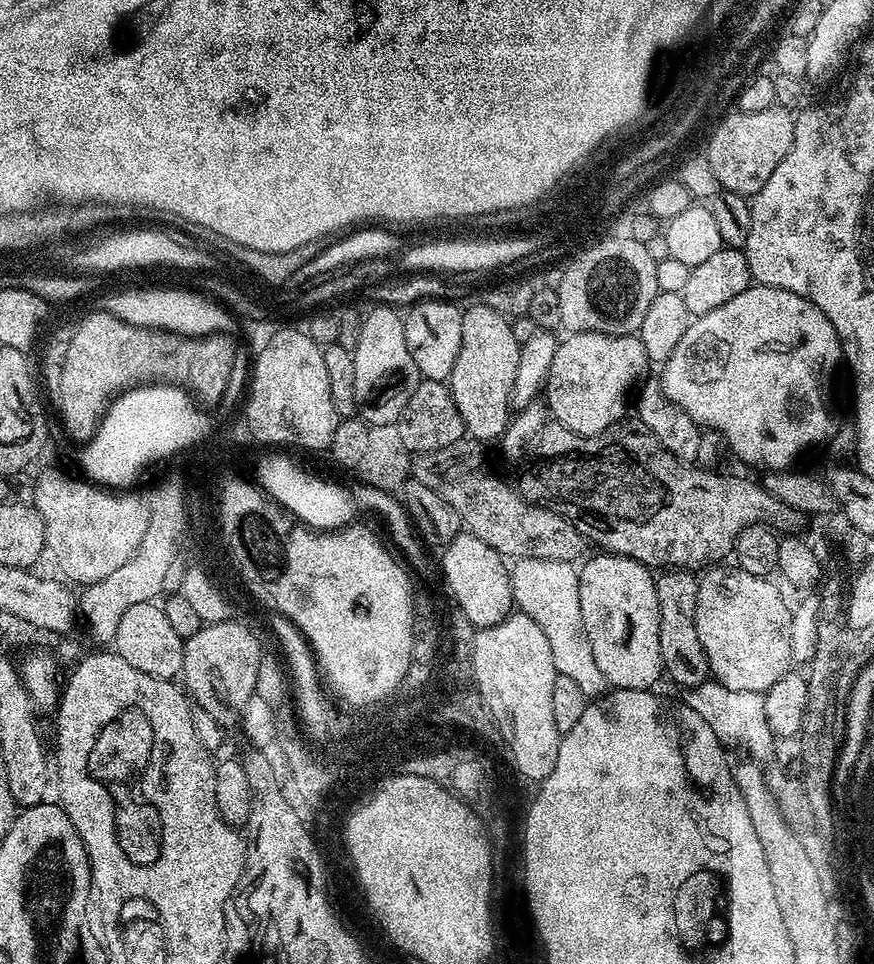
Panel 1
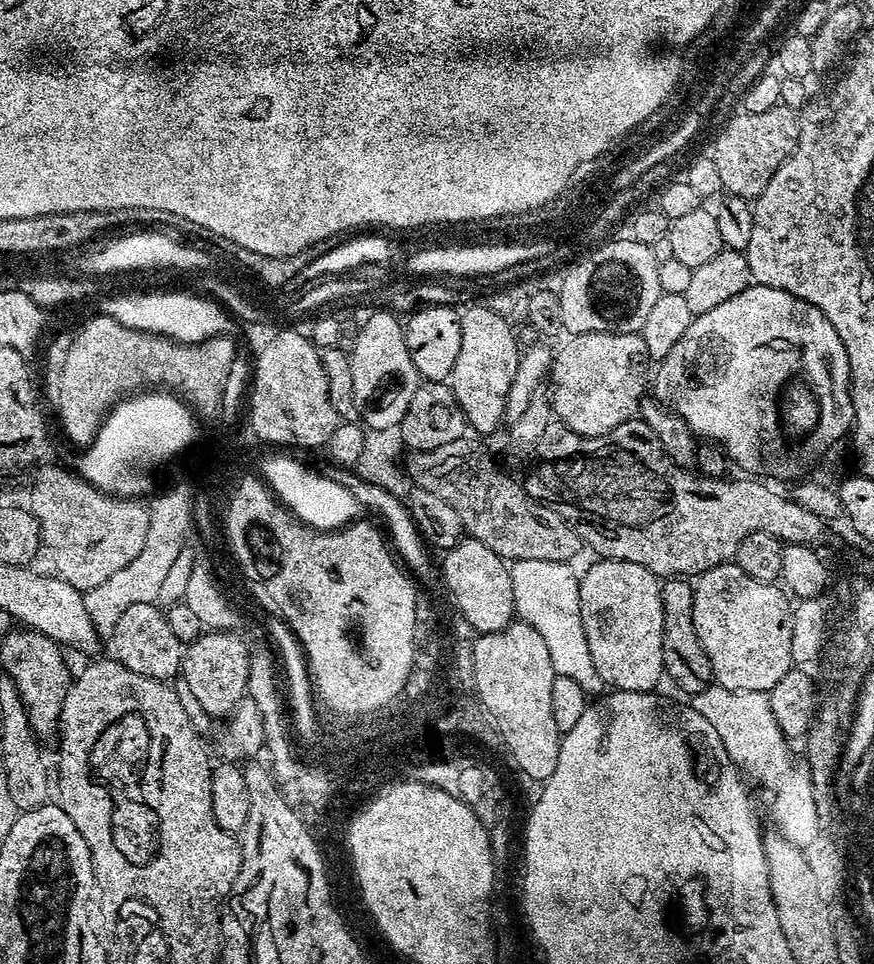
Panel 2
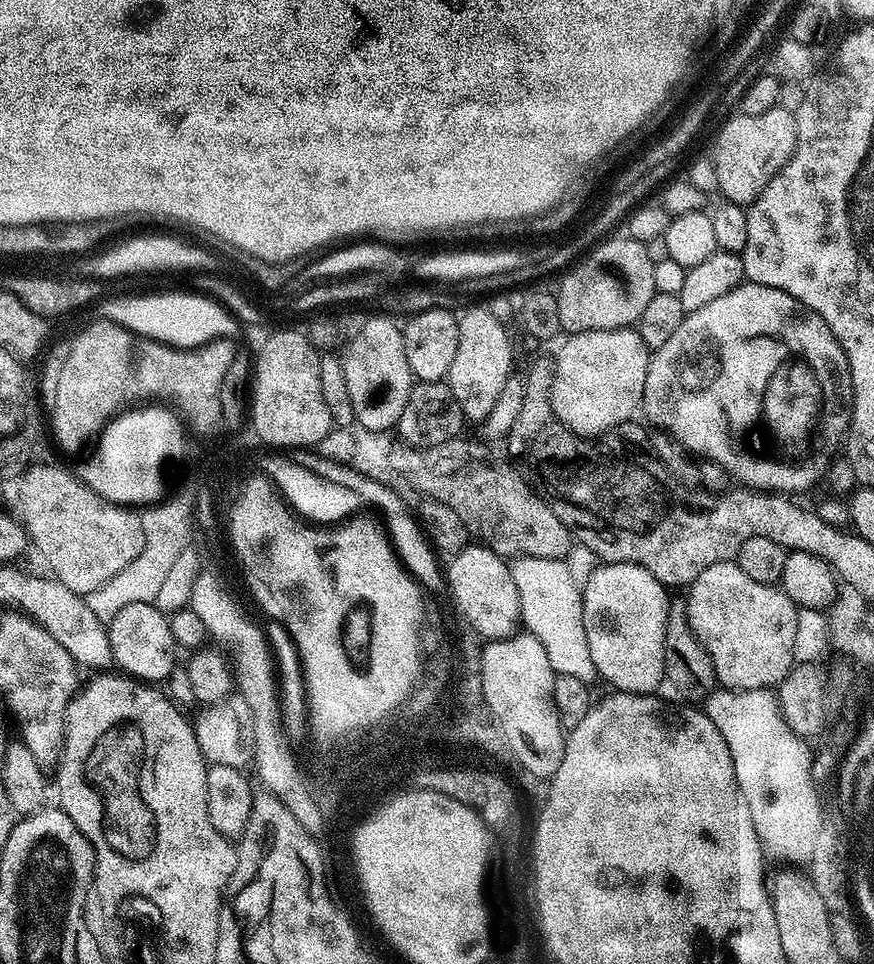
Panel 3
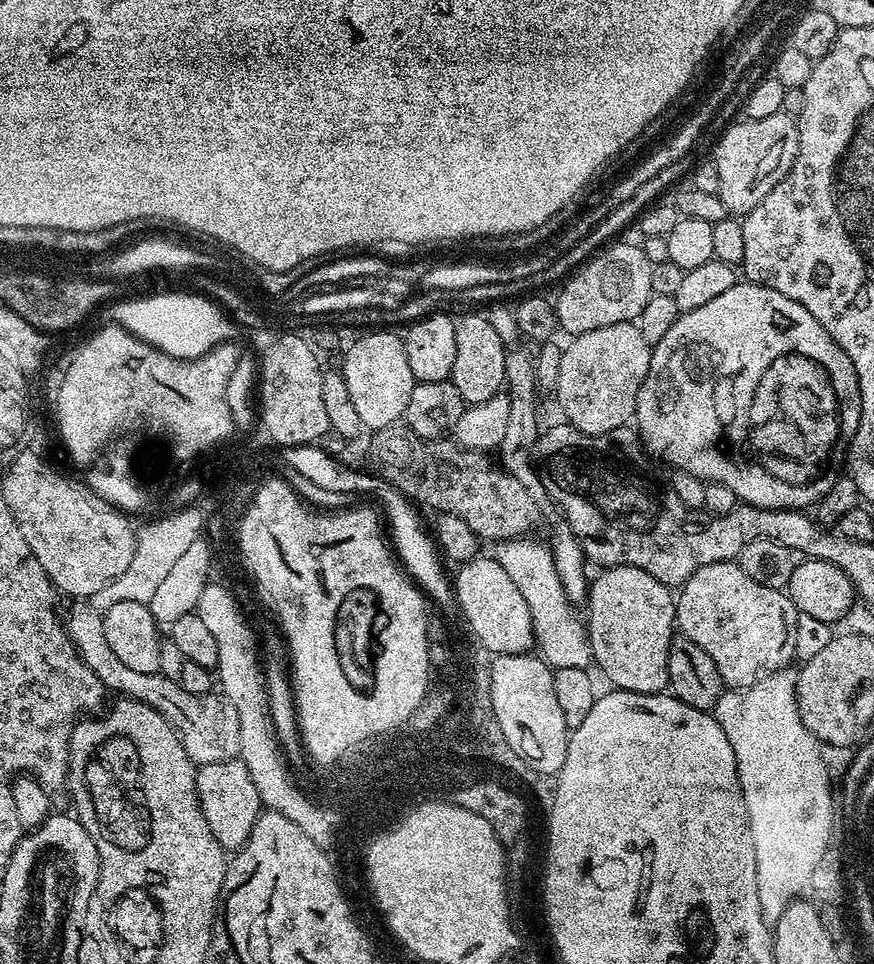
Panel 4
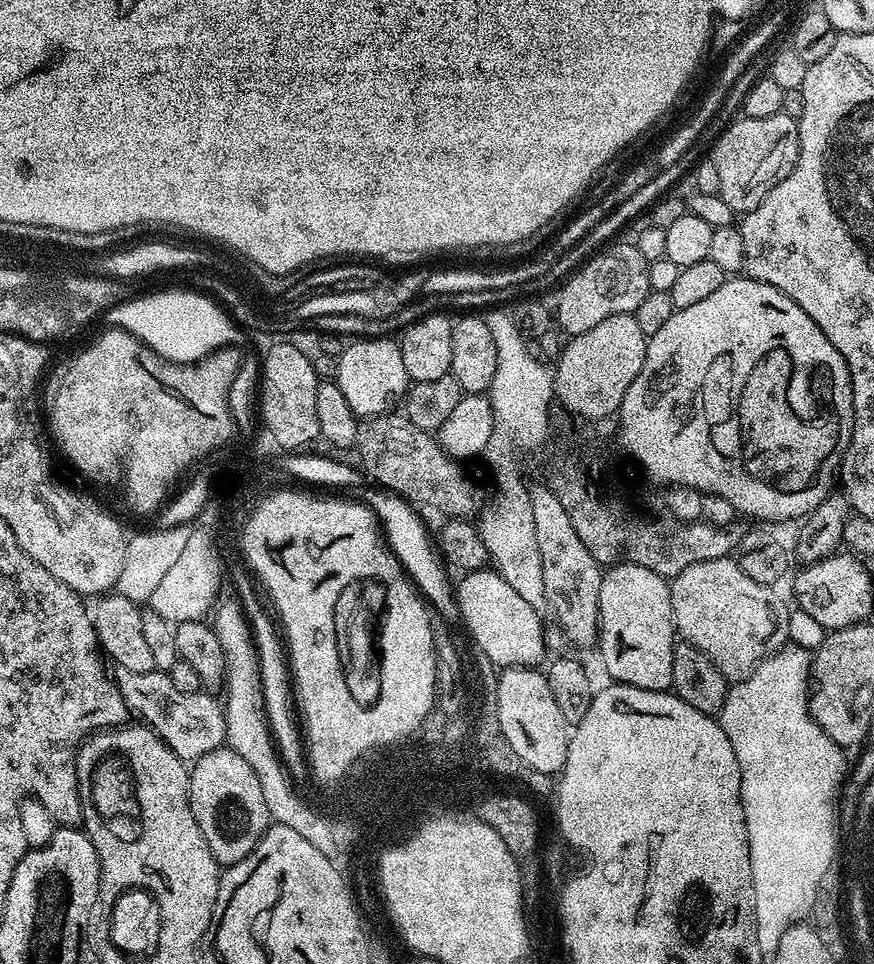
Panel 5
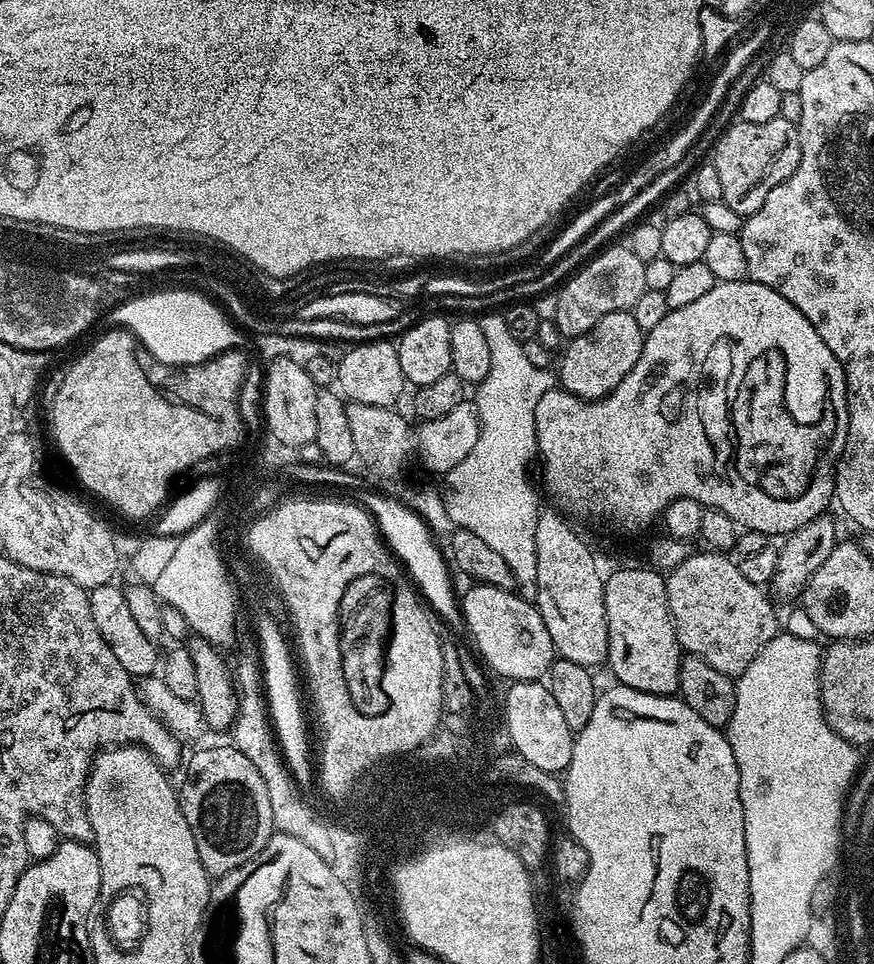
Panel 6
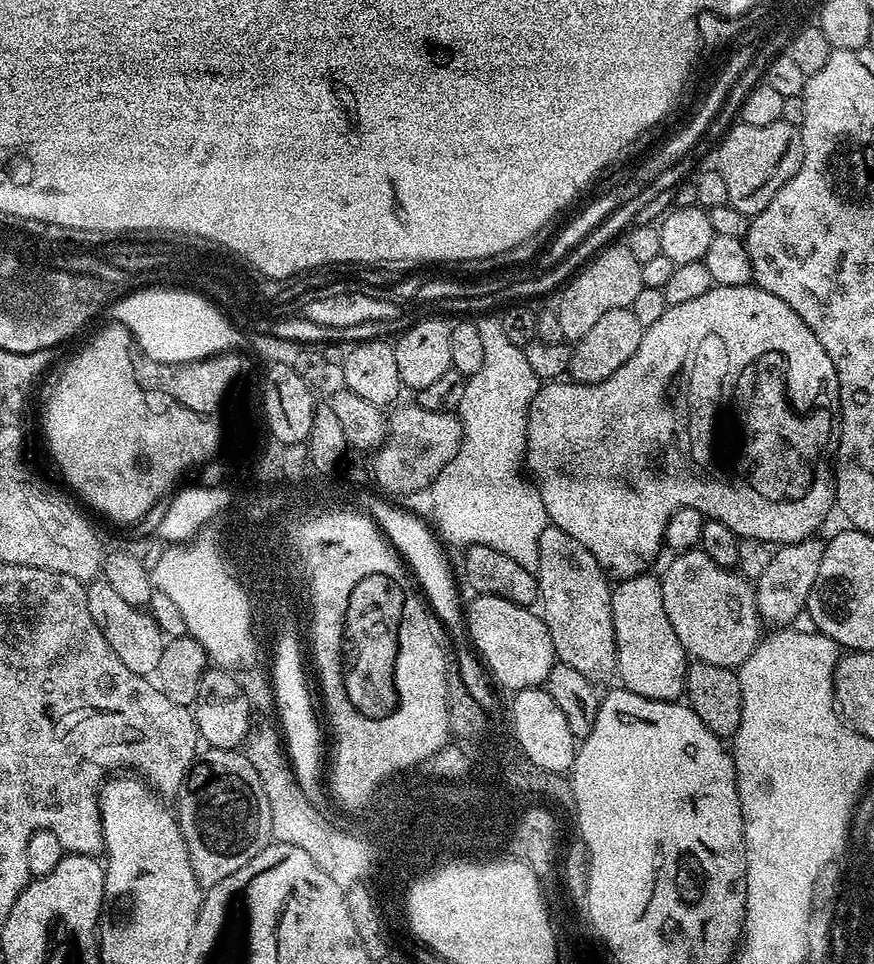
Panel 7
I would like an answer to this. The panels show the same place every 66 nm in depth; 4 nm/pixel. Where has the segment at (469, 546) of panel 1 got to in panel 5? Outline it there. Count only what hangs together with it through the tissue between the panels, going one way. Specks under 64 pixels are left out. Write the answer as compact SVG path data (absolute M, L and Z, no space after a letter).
M488 571L467 573L454 592L459 619L468 623L467 635L480 641L485 661L489 665L497 664L497 669L536 668L540 663L543 665L546 627L540 621L541 613L516 593L514 586L510 586L499 571Z

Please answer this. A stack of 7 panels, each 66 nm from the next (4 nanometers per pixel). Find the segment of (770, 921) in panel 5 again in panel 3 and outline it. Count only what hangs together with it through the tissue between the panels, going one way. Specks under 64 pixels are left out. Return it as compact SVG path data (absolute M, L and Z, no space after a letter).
M767 688L750 690L749 692L734 692L717 690L703 701L702 711L708 715L710 722L718 726L718 734L726 738L726 746L730 750L730 758L734 762L736 783L743 785L744 793L751 801L752 816L755 817L756 829L764 838L771 853L776 856L789 856L790 863L799 864L805 861L804 848L810 846L811 838L816 836L817 802L808 775L808 756L805 748L793 739L790 726L780 713L780 702L775 691Z

